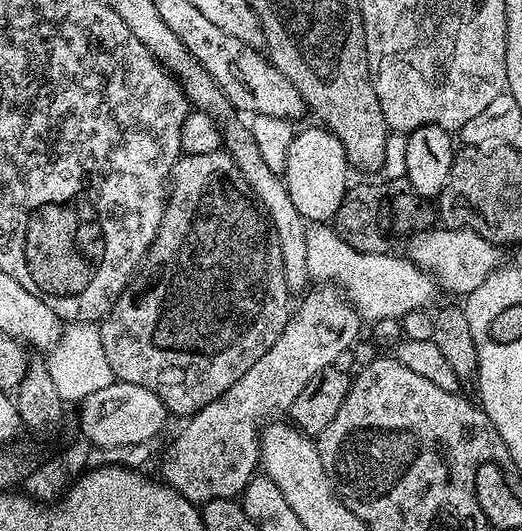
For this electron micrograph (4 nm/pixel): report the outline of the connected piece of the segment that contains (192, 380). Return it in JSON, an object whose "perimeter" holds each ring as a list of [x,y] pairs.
{"perimeter":[[[224,149],[215,153],[182,154],[173,167],[171,186],[167,191],[165,212],[163,221],[159,225],[159,233],[145,258],[142,259],[141,266],[129,286],[125,288],[118,297],[117,304],[99,324],[103,337],[103,353],[107,353],[107,361],[111,364],[114,380],[131,385],[143,385],[143,389],[151,389],[161,398],[170,416],[188,417],[203,409],[203,405],[211,405],[215,397],[227,393],[227,389],[231,389],[231,385],[235,385],[235,381],[239,381],[239,377],[243,377],[243,373],[247,373],[247,369],[251,369],[251,365],[255,365],[255,361],[259,361],[259,357],[263,357],[263,353],[267,353],[267,349],[271,349],[271,345],[279,341],[279,333],[283,333],[291,317],[289,299],[291,299],[291,293],[283,277],[283,257],[273,222],[261,210],[260,203],[254,199],[247,181],[243,179],[243,173],[239,171],[239,165],[235,165],[235,161]]]}

